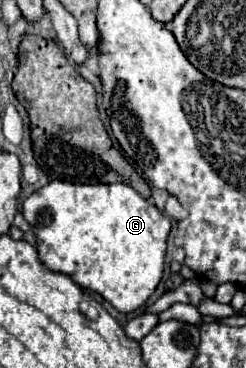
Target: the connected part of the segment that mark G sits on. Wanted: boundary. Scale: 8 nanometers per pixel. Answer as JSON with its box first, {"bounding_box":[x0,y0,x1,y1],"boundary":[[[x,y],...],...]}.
{"bounding_box":[22,181,170,313],"boundary":[[[52,181],[50,185],[34,191],[22,205],[24,219],[30,223],[36,239],[40,261],[50,271],[60,271],[82,289],[100,293],[112,307],[122,313],[140,309],[158,287],[164,273],[166,239],[170,233],[170,219],[166,219],[156,205],[150,205],[130,185],[74,185]]]}

